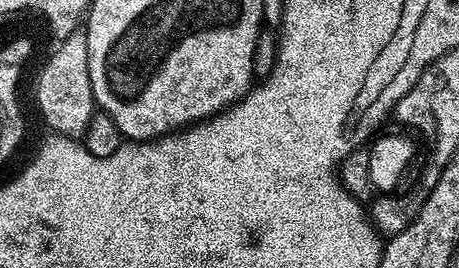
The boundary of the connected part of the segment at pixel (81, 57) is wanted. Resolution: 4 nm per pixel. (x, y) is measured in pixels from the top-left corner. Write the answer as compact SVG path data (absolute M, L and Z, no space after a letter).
M85 30L62 39L45 63L36 83L36 103L50 131L70 138L81 138L96 110L91 77L88 73L88 45Z

